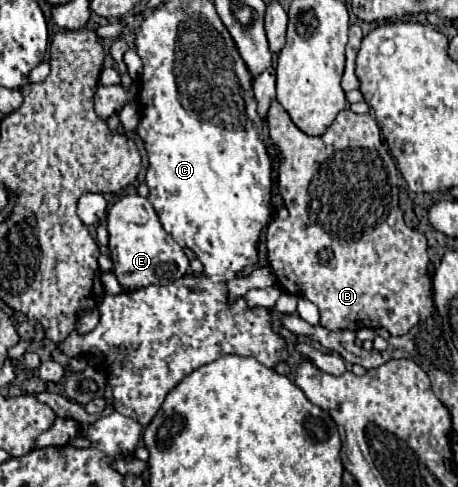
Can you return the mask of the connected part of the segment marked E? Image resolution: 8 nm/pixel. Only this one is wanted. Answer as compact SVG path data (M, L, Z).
M125 195L107 213L109 251L113 273L123 291L133 291L147 285L169 285L189 271L189 259L183 249L163 231L149 199L141 195Z

